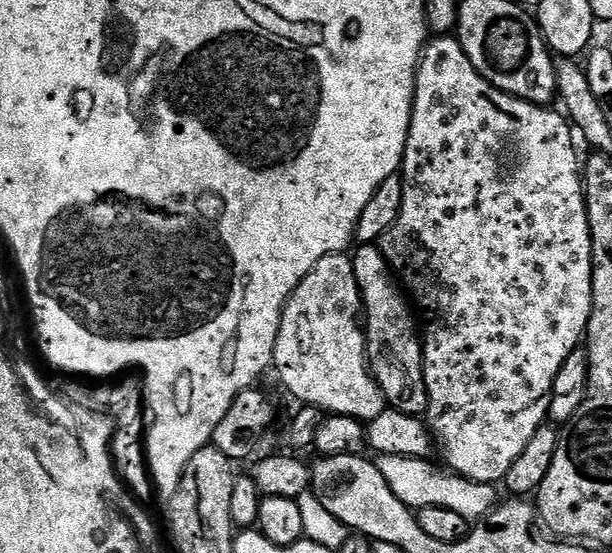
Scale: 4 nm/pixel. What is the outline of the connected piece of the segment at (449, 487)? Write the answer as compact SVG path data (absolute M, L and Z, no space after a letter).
M378 456L376 463L384 474L388 486L396 494L396 498L400 498L400 502L404 502L411 510L424 506L448 506L448 510L456 510L456 514L464 514L466 520L478 522L495 507L496 488L493 484L466 480L441 467L433 468L426 460L413 460L407 456Z

